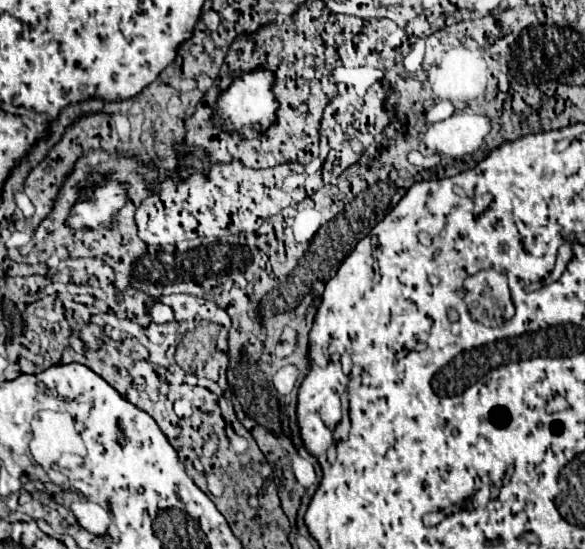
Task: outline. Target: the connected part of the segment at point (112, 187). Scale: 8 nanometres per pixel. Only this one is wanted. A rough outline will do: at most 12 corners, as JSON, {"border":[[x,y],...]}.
{"border":[[97,182],[85,202],[73,206],[73,230],[113,226],[127,204],[127,186]]}

